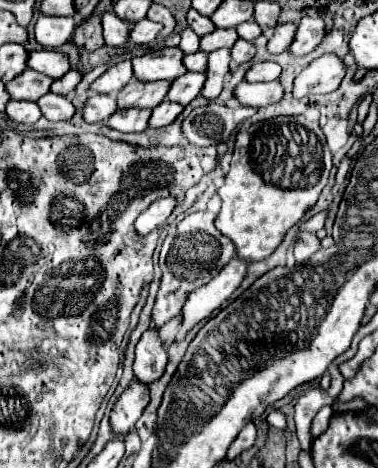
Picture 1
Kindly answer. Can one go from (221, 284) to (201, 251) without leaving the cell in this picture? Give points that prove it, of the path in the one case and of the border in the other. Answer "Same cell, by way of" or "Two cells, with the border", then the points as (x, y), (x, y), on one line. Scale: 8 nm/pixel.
Two cells, with the border (181, 315), (181, 310), (184, 308), (188, 295), (201, 286), (207, 285), (237, 256)

